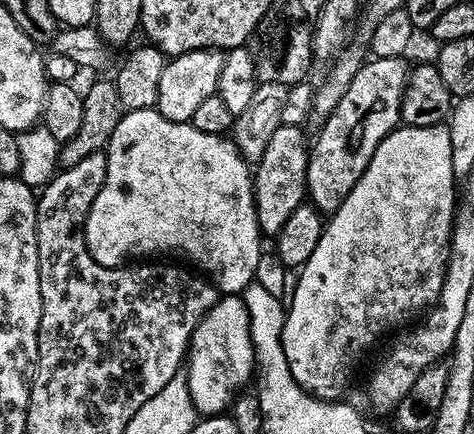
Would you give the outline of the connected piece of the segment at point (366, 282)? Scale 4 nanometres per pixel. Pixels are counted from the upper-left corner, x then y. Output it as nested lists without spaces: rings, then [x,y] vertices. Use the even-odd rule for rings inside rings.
[[[445,124],[429,125],[428,127],[402,125],[391,131],[380,143],[380,147],[376,147],[376,155],[372,155],[372,159],[368,163],[364,175],[360,175],[356,187],[352,187],[352,191],[346,196],[344,203],[340,203],[337,211],[329,214],[320,235],[320,243],[316,243],[316,251],[312,251],[309,259],[301,265],[294,293],[288,297],[282,337],[283,349],[285,358],[288,359],[288,367],[291,368],[296,383],[304,392],[324,401],[339,400],[343,396],[341,393],[345,391],[346,384],[350,381],[350,376],[354,373],[354,368],[358,365],[358,360],[377,343],[378,337],[384,336],[389,329],[397,330],[399,327],[409,326],[415,318],[425,314],[438,300],[446,274],[446,260],[450,258],[450,235],[454,232],[456,212],[454,180],[456,180],[456,174],[452,167],[452,139],[449,128]]]

